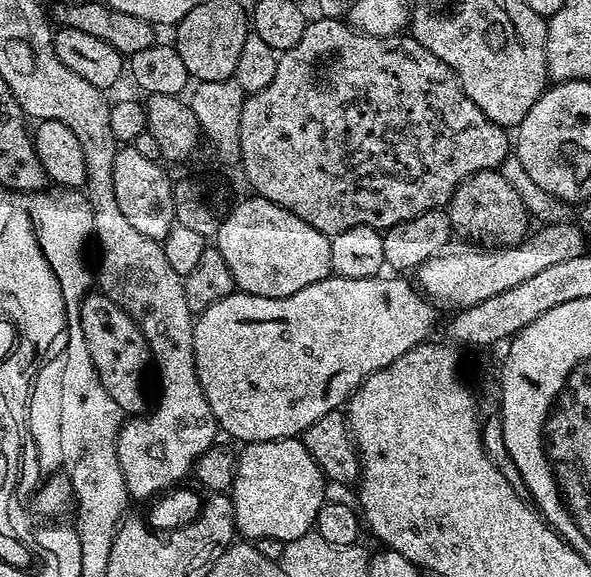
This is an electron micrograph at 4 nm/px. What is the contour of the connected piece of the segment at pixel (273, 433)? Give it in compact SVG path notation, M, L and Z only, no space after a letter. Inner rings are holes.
M331 274L288 298L264 298L235 290L197 313L196 374L219 429L246 444L301 437L316 418L339 411L372 373L384 370L417 344L427 343L438 320L435 301L426 299L411 281L410 285L398 276L344 278Z

